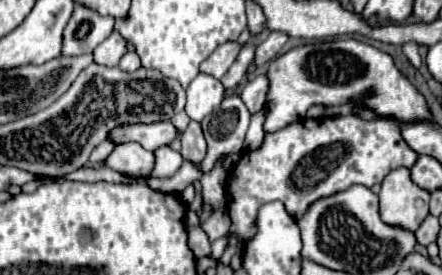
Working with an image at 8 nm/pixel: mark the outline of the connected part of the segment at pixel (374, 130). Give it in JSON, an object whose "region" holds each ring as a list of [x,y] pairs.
{"region":[[[342,116],[342,118],[316,118],[316,120],[306,118],[302,122],[290,124],[274,134],[266,134],[264,144],[258,150],[252,150],[252,152],[244,150],[240,162],[230,172],[228,192],[230,196],[234,196],[234,202],[230,202],[228,206],[228,214],[232,218],[230,232],[238,234],[238,240],[242,246],[256,232],[256,214],[262,204],[280,200],[290,212],[290,216],[300,218],[314,200],[336,194],[354,184],[372,188],[374,184],[380,184],[390,170],[400,166],[412,168],[416,160],[418,160],[418,154],[402,140],[398,126],[392,120],[380,118],[374,122],[368,122],[356,116]]]}

